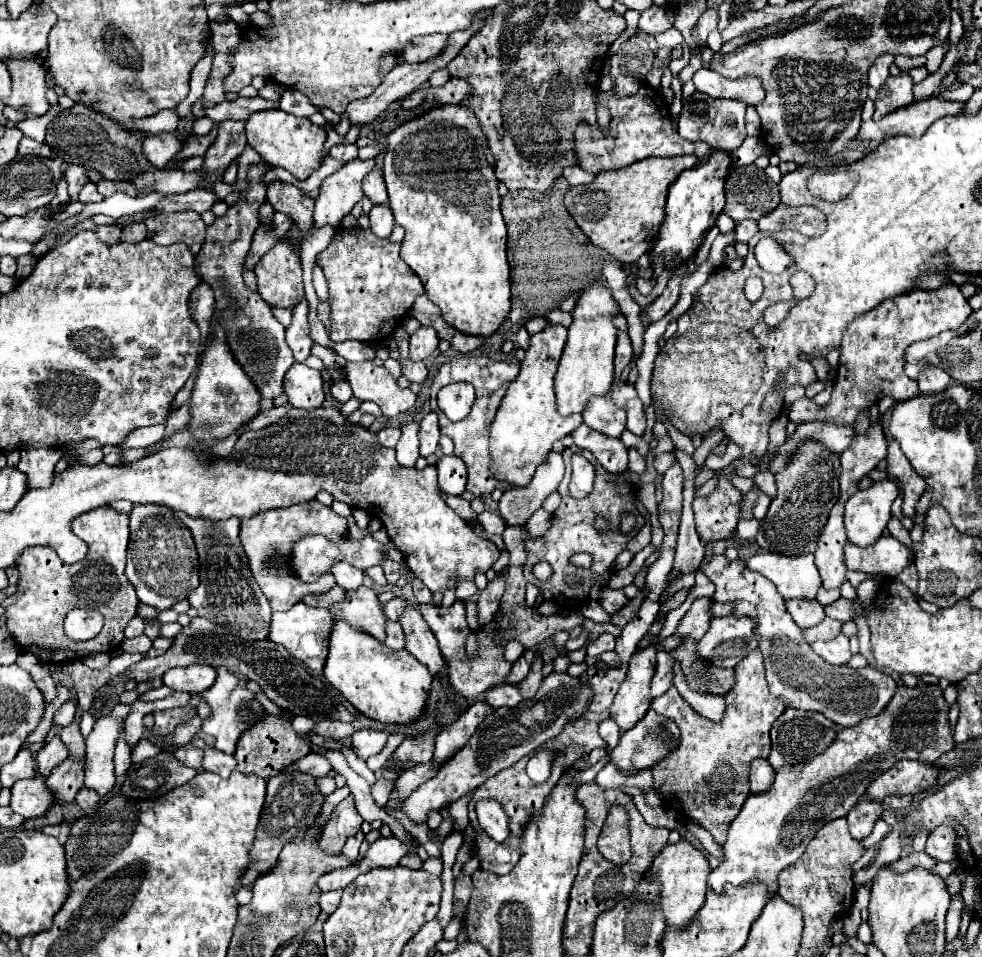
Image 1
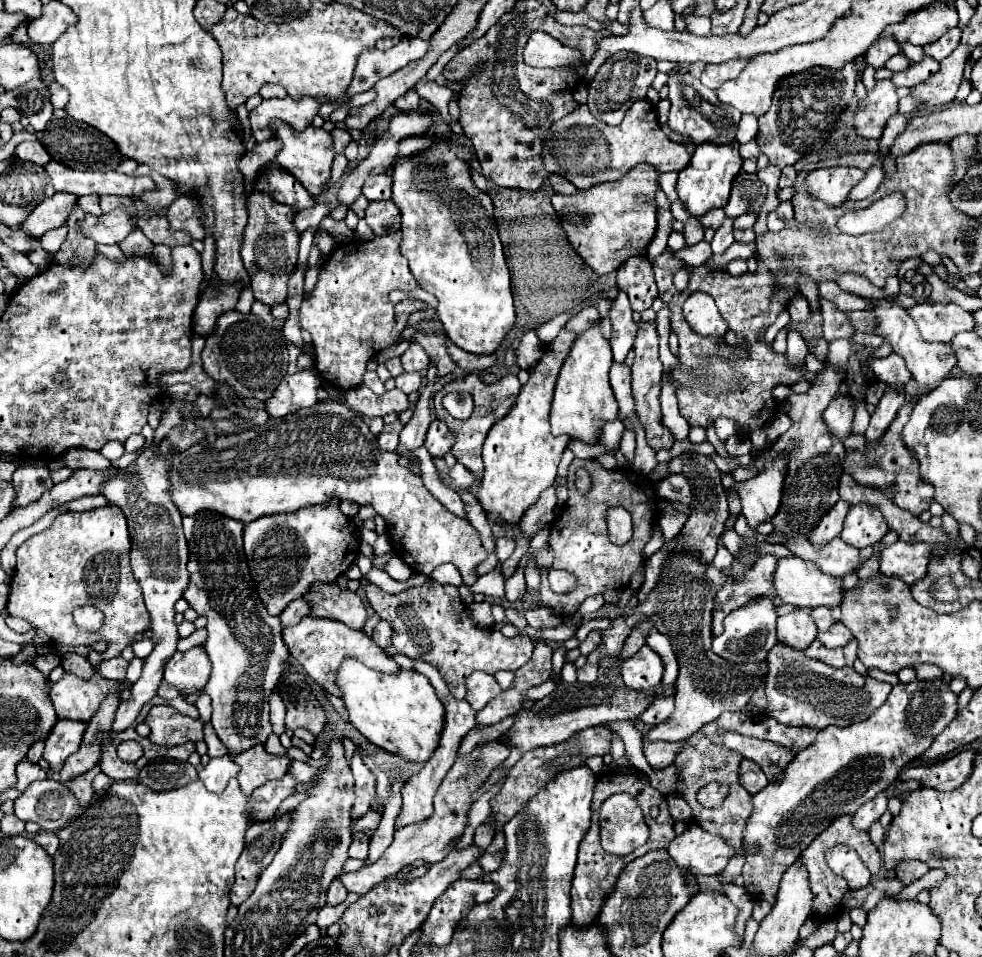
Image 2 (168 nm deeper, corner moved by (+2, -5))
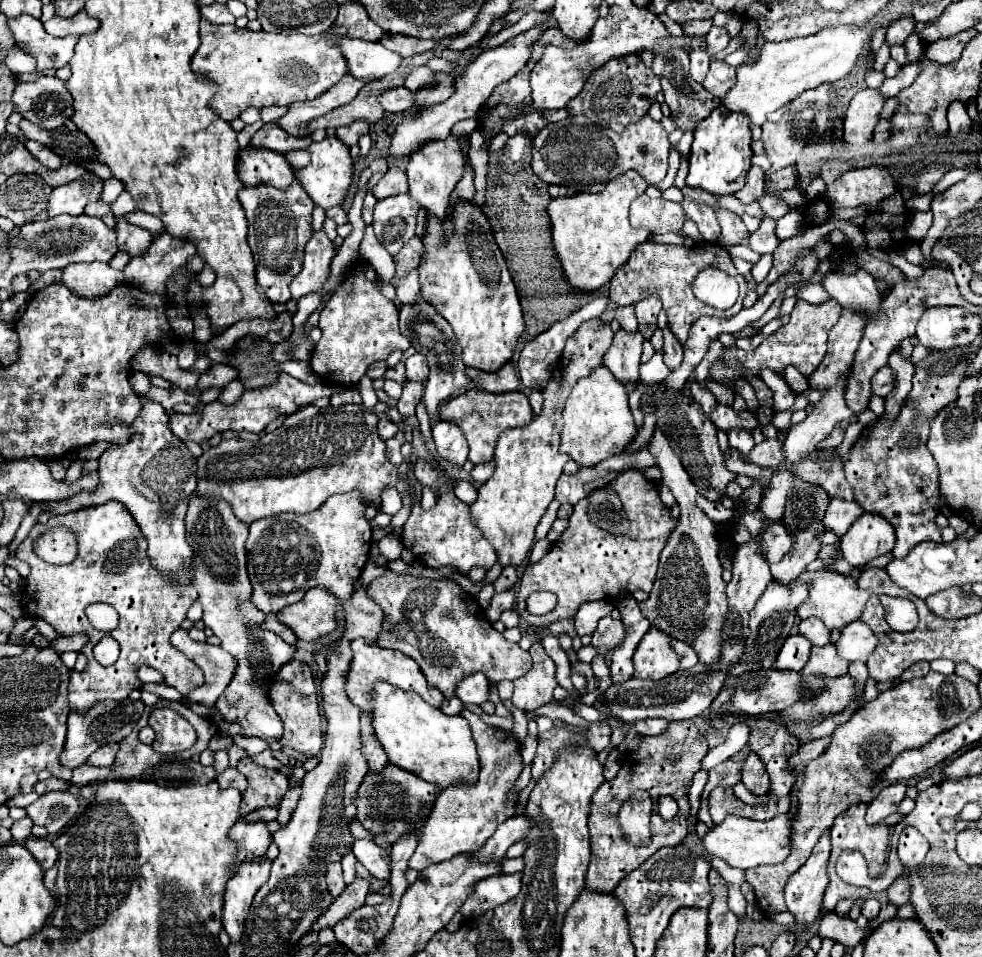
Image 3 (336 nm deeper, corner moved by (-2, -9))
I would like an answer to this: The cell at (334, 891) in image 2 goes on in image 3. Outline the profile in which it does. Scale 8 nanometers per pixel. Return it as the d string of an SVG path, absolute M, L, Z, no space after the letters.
M332 861L328 863L326 867L326 883L328 883L328 891L338 897L346 885L344 885L344 879L342 879L342 867L340 867L340 861Z

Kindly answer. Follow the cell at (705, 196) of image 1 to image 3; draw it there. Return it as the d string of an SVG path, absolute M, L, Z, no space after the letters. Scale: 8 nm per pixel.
M722 105L716 113L710 113L708 119L700 121L700 129L694 133L694 143L690 151L690 173L686 177L686 185L702 187L712 195L736 193L744 187L746 173L750 169L752 159L752 133L750 121L744 113L728 113Z

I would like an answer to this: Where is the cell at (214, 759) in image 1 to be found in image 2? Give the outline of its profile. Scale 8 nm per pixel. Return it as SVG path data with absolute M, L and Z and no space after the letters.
M222 755L222 757L210 759L208 765L198 775L200 775L200 781L206 785L208 791L220 793L222 789L226 789L228 781L232 777L236 777L236 773L238 773L238 765L232 761L232 757Z

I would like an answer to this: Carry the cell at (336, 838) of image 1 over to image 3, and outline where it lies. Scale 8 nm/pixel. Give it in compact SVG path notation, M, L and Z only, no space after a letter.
M362 713L360 725L362 725L362 743L364 743L362 753L368 759L368 765L372 769L380 771L388 763L388 757L386 757L380 741L376 741L376 735L372 733L372 717L370 717L370 713Z

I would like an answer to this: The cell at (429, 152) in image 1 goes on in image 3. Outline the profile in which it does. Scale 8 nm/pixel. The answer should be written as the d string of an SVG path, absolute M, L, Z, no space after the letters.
M460 201L456 203L454 209L454 235L450 237L450 241L444 245L440 241L442 235L442 225L446 221L440 221L438 217L430 215L428 217L428 225L426 225L426 235L422 239L424 243L424 257L418 265L420 271L420 291L424 295L424 299L428 299L434 309L452 325L456 339L464 351L464 363L466 367L476 367L480 371L488 371L494 373L496 369L500 369L502 365L512 361L512 355L516 351L518 339L524 333L524 317L522 317L522 309L520 309L520 301L518 301L518 293L514 287L514 281L506 269L504 257L494 241L494 235L490 231L488 219L482 213L482 209L478 205L472 205L470 201Z

